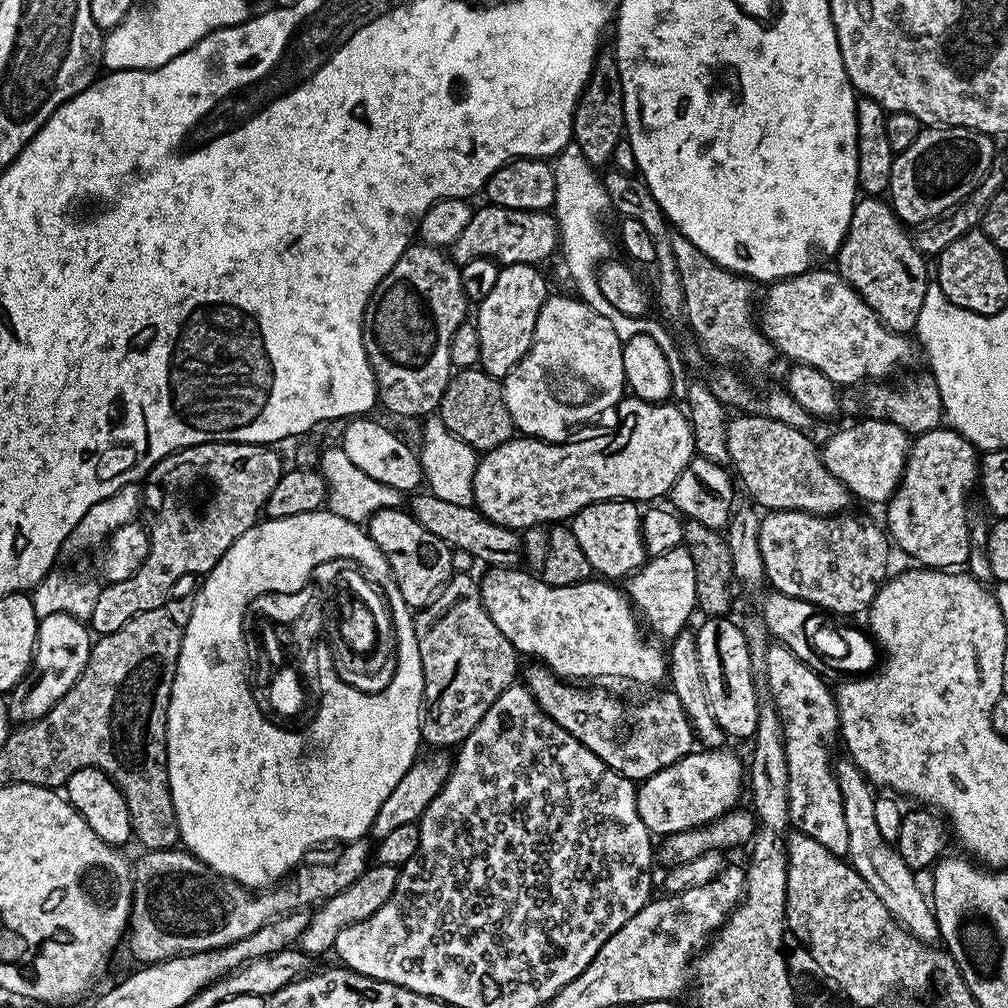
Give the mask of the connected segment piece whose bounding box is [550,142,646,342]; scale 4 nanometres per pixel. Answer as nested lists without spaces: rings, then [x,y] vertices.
[[[569,142],[558,155],[551,157],[552,173],[554,174],[554,202],[551,211],[556,217],[556,227],[560,229],[559,247],[564,252],[564,264],[568,267],[568,276],[576,283],[575,293],[584,303],[589,304],[595,312],[602,314],[614,326],[614,334],[618,334],[621,342],[643,333],[646,326],[643,319],[635,316],[623,316],[602,298],[602,290],[598,290],[596,270],[613,255],[614,240],[608,237],[600,215],[609,211],[608,191],[604,188],[597,169],[578,150],[574,142]]]

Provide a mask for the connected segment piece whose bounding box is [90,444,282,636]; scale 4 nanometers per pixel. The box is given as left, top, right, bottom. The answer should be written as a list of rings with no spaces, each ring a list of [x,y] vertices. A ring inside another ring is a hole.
[[[195,444],[159,460],[142,484],[142,512],[145,515],[142,520],[148,529],[148,553],[133,576],[101,587],[90,619],[91,631],[105,636],[146,610],[165,607],[172,587],[183,576],[191,572],[206,574],[220,561],[222,554],[246,534],[246,530],[255,528],[274,486],[278,486],[282,465],[276,450],[266,444]]]

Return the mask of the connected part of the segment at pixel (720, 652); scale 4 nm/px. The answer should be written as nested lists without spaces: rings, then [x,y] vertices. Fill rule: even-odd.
[[[714,616],[703,622],[705,624],[701,628],[695,629],[695,634],[698,642],[698,658],[702,661],[702,678],[706,678],[706,694],[710,694],[710,710],[714,710],[714,718],[718,718],[718,726],[722,726],[725,737],[737,736],[738,739],[747,741],[755,737],[761,705],[756,704],[756,684],[752,681],[754,679],[752,659],[744,637],[744,629],[728,616]]]

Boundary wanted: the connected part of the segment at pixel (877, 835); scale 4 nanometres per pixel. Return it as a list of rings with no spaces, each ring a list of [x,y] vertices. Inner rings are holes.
[[[837,759],[834,764],[838,790],[842,794],[842,814],[846,814],[846,838],[848,839],[847,859],[852,869],[862,874],[864,881],[882,898],[886,910],[908,931],[921,942],[936,942],[940,940],[940,931],[936,925],[936,914],[929,897],[920,893],[916,885],[917,873],[903,861],[896,848],[882,833],[878,831],[878,822],[874,815],[874,802],[877,793],[863,770],[851,759]]]

